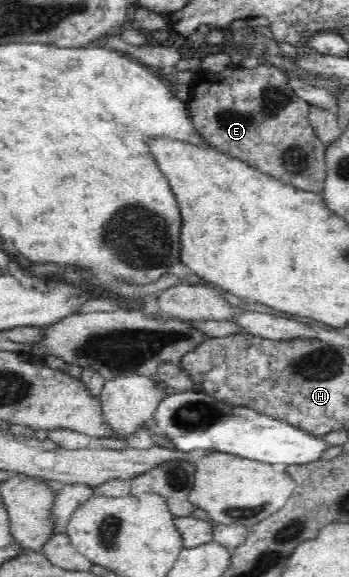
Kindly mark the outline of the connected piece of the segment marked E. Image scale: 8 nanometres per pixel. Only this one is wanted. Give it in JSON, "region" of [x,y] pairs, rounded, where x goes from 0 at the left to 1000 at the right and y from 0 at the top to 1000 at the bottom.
{"region":[[[745,109],[734,116],[696,116],[682,111],[645,116],[622,127],[576,123],[544,147],[544,166],[533,175],[536,191],[547,198],[559,232],[570,232],[593,250],[636,265],[691,274],[713,288],[777,303],[819,321],[920,334],[937,303],[928,267],[940,251],[914,241],[891,218],[883,179],[851,166],[845,153],[828,146],[840,133],[837,128],[794,120],[788,113],[762,109]]]}

